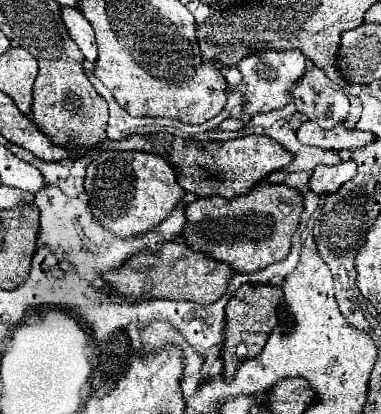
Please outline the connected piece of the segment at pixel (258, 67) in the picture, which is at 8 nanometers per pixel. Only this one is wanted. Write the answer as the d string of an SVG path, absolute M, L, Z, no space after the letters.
M290 50L290 52L258 52L252 54L248 58L244 58L238 64L238 70L242 72L242 82L240 82L240 92L246 102L244 102L244 114L254 116L254 114L266 114L272 110L280 110L286 104L290 104L292 98L292 90L298 84L300 76L306 72L306 58L302 52L298 50Z

